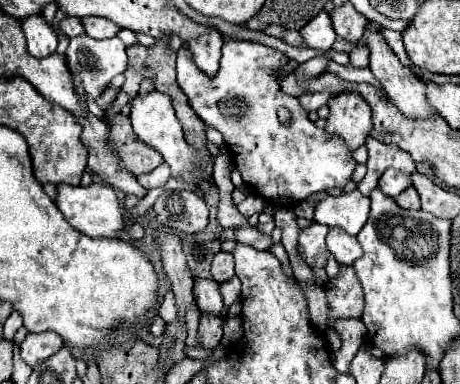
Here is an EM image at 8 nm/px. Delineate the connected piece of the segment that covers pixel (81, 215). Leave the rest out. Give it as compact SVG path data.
M91 183L87 187L83 185L57 185L57 197L55 205L65 215L67 223L75 227L77 231L89 235L89 237L117 237L117 233L125 227L123 223L123 207L113 191L111 185L105 183Z

